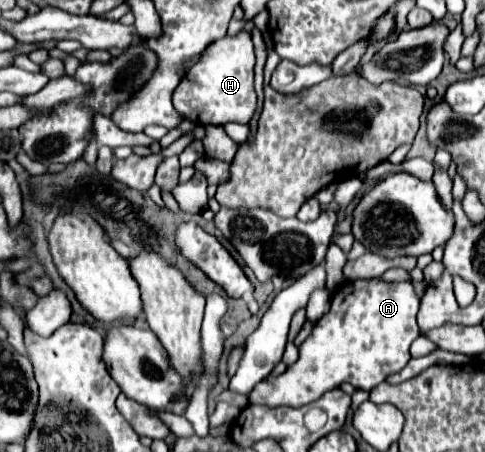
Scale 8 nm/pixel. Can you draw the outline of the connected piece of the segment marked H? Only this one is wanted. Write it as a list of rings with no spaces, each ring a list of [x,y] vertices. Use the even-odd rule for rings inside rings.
[[[239,31],[235,37],[225,35],[223,39],[209,45],[203,57],[191,71],[181,79],[173,93],[175,109],[189,121],[199,125],[225,125],[229,121],[247,125],[255,113],[257,95],[253,89],[253,41],[247,31]]]

